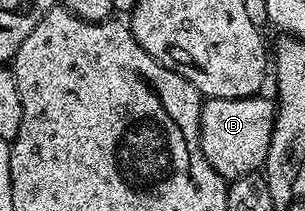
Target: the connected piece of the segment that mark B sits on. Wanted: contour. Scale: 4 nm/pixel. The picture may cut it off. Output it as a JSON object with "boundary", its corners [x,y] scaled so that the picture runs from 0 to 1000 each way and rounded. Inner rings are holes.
{"boundary":[[[862,450],[790,469],[685,460],[669,474],[652,569],[652,673],[672,754],[685,754],[711,829],[767,848],[866,796],[902,597],[905,512],[905,483],[872,479]]]}

